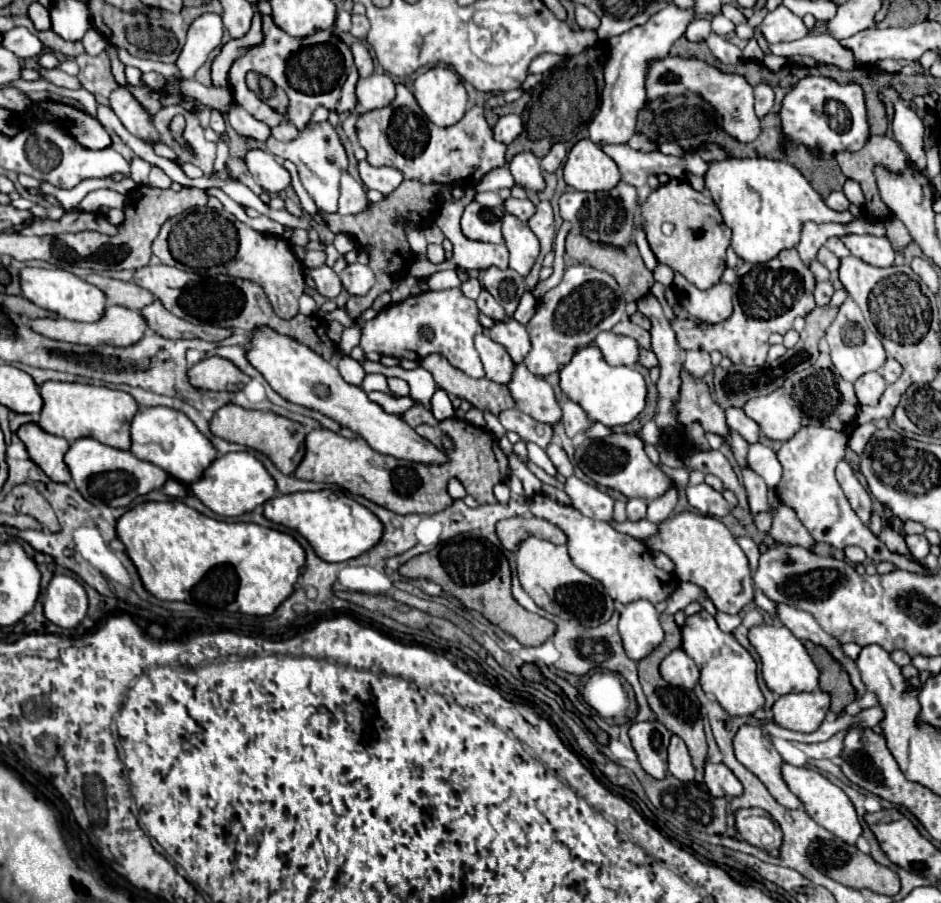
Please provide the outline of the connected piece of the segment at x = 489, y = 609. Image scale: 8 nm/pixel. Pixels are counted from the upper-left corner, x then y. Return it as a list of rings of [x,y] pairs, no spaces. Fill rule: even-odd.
[[[462,534],[440,542],[434,550],[414,556],[410,562],[402,564],[398,572],[404,578],[426,578],[442,586],[446,594],[458,598],[466,608],[480,612],[488,622],[502,628],[510,636],[514,636],[522,646],[540,646],[554,632],[556,626],[528,610],[524,610],[510,594],[510,566],[500,546],[490,544],[486,538],[478,534]]]

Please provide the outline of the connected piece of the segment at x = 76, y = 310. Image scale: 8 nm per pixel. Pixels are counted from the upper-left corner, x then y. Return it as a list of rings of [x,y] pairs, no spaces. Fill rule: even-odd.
[[[22,268],[18,278],[22,284],[22,296],[24,298],[38,304],[40,308],[56,312],[62,318],[80,320],[80,322],[96,322],[104,314],[104,308],[106,308],[104,292],[100,292],[96,286],[88,284],[86,280],[74,276],[66,270],[60,270],[60,268],[52,268],[52,270]]]

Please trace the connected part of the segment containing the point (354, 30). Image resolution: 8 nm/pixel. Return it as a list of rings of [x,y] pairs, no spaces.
[[[358,14],[352,16],[352,28],[350,28],[352,36],[356,36],[358,40],[364,40],[368,34],[368,28],[370,28],[370,24],[368,24],[366,16],[358,16]]]

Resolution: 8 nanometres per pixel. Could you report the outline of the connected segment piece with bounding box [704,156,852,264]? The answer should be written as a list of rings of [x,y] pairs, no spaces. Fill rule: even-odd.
[[[728,156],[722,162],[708,162],[708,170],[704,176],[706,188],[720,208],[724,224],[732,230],[732,248],[744,262],[768,262],[780,254],[780,250],[794,248],[800,240],[800,228],[804,222],[835,222],[848,224],[852,220],[850,212],[834,212],[830,210],[820,194],[808,184],[808,180],[788,162],[784,160],[768,160],[768,158],[734,158]]]

